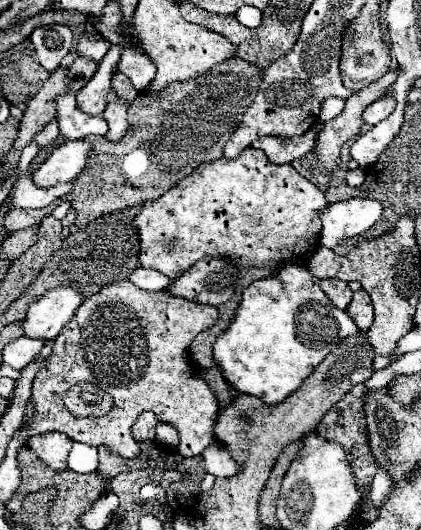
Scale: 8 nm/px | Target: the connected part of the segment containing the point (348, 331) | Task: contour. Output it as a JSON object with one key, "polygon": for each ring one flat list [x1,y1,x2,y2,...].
{"polygon":[[285,263,281,271,273,277,259,279,251,283,249,291,243,291,241,303,229,323,229,327,213,343,213,359,223,373,225,381,239,393,259,397,265,405,277,405,287,399,303,379,313,373,313,369,339,345,341,339,357,333,357,325,347,315,347,311,337,309,331,299,319,287,319,279,311,275,307,267,297,267,295,263]]}

